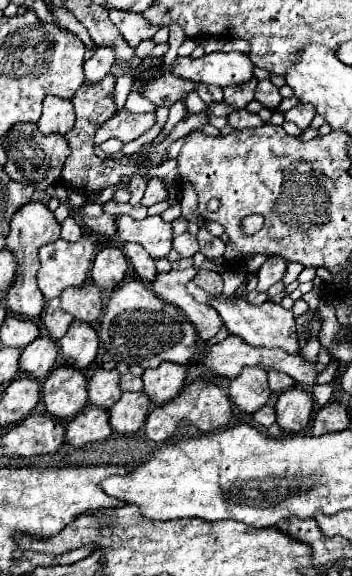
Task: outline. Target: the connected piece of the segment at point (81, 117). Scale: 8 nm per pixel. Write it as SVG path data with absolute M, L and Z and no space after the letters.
M107 75L103 77L99 83L95 85L83 85L75 95L73 95L73 105L75 105L75 115L77 115L77 121L75 121L75 127L65 135L67 143L69 143L69 149L71 149L71 155L67 157L65 165L63 165L63 173L61 173L61 181L69 187L69 189L75 189L79 193L83 193L85 197L97 193L97 191L103 191L105 187L125 187L129 193L131 193L131 199L129 203L131 205L137 205L140 203L143 193L145 193L145 187L147 187L147 173L151 167L157 167L161 165L165 159L167 159L167 149L181 137L189 135L193 129L199 129L201 125L207 123L207 117L203 113L197 113L197 115L189 115L189 119L185 121L179 121L173 131L157 145L153 143L147 143L141 147L139 153L127 157L119 157L117 159L101 159L97 157L97 153L93 153L93 139L95 139L95 131L111 119L111 115L115 115L117 107L113 103L113 89L115 89L115 77L113 75Z

